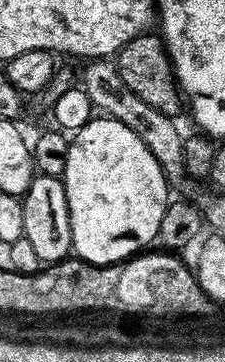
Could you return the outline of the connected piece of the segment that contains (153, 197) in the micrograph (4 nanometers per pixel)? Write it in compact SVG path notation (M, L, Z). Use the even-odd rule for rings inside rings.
M106 115L92 116L91 121L70 138L70 142L69 159L61 180L69 203L74 252L90 265L113 265L146 250L150 246L147 244L158 238L161 219L169 204L167 180L157 159L149 155L149 147L145 147L145 143L141 143L125 123Z

